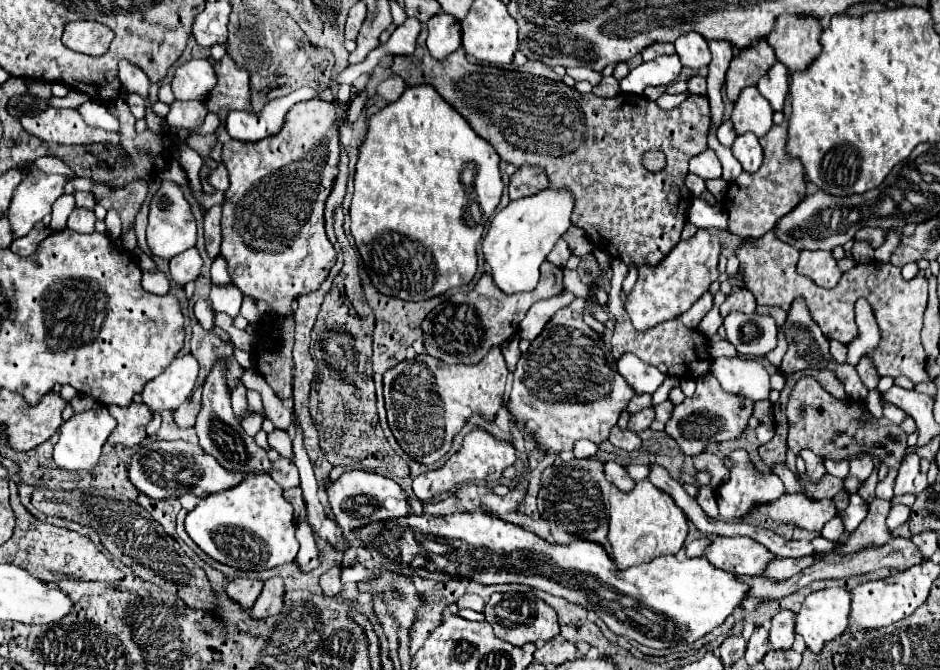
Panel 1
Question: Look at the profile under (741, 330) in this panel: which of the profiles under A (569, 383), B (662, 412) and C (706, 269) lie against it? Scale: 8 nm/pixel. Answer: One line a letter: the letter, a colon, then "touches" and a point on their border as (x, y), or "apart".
A: apart
B: apart
C: apart

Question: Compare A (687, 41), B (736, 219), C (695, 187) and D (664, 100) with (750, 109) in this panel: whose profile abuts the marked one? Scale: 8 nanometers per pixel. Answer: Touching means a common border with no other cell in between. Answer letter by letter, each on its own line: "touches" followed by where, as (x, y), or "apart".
A: apart
B: touches (766, 132)
C: apart
D: apart

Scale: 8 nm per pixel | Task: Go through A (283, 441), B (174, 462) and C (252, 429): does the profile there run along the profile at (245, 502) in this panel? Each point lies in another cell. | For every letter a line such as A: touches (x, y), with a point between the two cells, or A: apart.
A: apart
B: touches (225, 490)
C: apart

